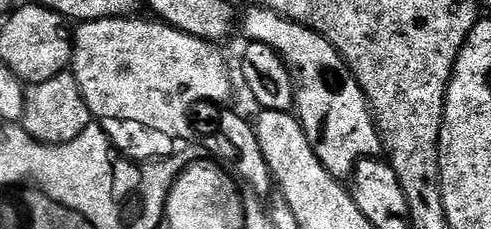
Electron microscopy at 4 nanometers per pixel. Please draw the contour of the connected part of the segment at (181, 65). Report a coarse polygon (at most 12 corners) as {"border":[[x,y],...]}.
{"border":[[158,19],[74,34],[92,118],[184,134],[199,88],[231,97],[216,46]]}

